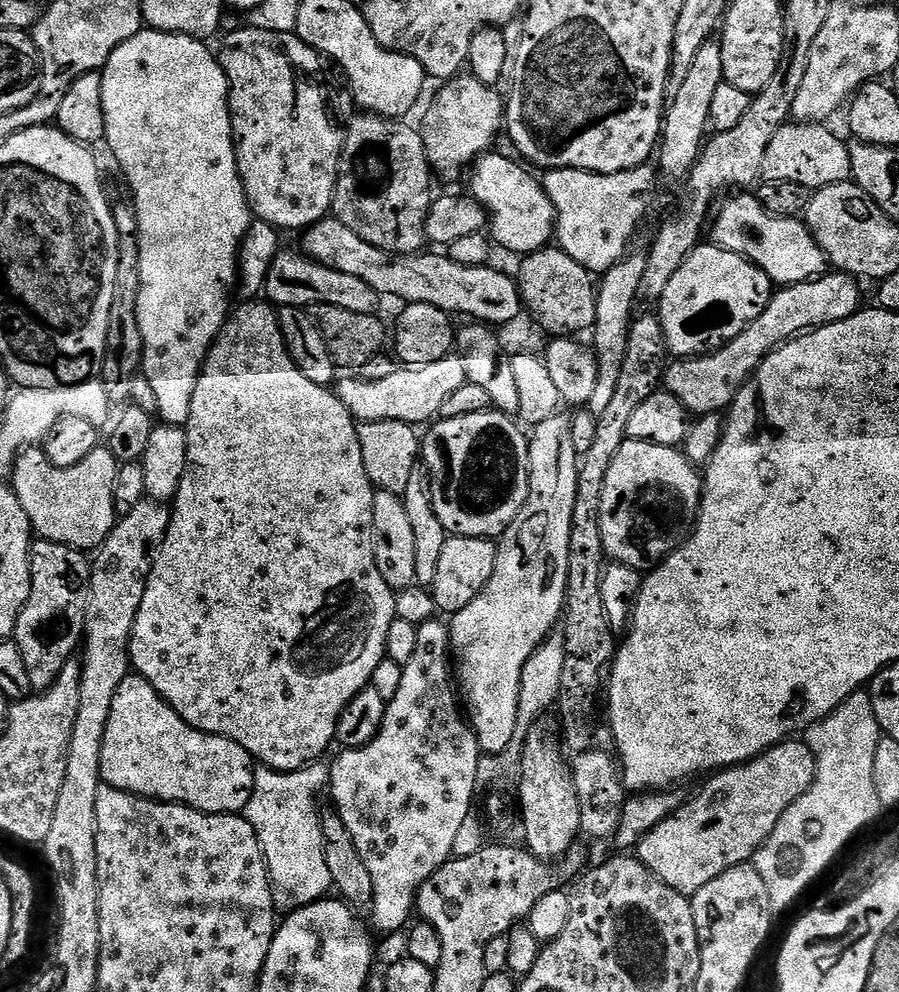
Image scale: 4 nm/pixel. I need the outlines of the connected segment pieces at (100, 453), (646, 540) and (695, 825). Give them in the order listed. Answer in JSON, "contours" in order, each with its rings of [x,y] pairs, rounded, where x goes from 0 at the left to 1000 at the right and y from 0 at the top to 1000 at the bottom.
{"contours":[[[[37,450],[18,461],[11,487],[20,506],[24,506],[24,514],[29,514],[29,522],[33,522],[37,537],[43,543],[98,558],[115,552],[129,529],[131,517],[127,490],[132,477],[133,468],[119,450],[100,454],[99,460],[91,462],[87,470],[72,472],[60,470],[60,466],[51,462],[48,451]]],[[[695,444],[683,466],[679,466],[674,490],[670,490],[667,529],[673,561],[692,571],[701,571],[713,579],[736,569],[751,552],[755,552],[770,539],[774,531],[774,520],[779,517],[779,499],[782,493],[775,469],[768,467],[755,451],[729,448],[722,444]]],[[[878,744],[862,750],[846,762],[784,785],[783,795],[766,810],[758,809],[751,821],[715,843],[710,866],[741,893],[769,905],[799,881],[833,870],[852,845],[861,841],[865,825],[901,796],[907,783],[908,765],[893,745]]]]}

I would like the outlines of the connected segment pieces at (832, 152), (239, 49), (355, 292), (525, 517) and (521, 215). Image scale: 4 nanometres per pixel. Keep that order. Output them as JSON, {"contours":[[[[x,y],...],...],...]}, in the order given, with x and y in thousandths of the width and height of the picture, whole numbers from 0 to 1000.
{"contours":[[[[878,123],[870,125],[861,139],[857,139],[857,147],[852,147],[852,156],[848,159],[846,178],[857,183],[888,183],[888,188],[897,188],[901,192],[941,185],[947,182],[945,151],[940,142],[934,142],[917,125],[892,125]]],[[[267,26],[261,31],[255,31],[249,37],[249,45],[242,48],[242,59],[247,71],[254,80],[254,110],[258,116],[258,138],[263,141],[263,162],[269,179],[271,195],[276,208],[286,222],[295,222],[304,226],[308,232],[316,230],[334,230],[341,232],[368,215],[372,204],[372,192],[378,174],[378,156],[383,150],[383,137],[374,130],[369,117],[365,114],[365,101],[360,98],[360,89],[356,86],[356,61],[358,56],[340,42],[333,39],[329,32],[306,33],[301,30],[289,30],[277,26]]],[[[317,249],[305,260],[300,268],[300,276],[294,285],[293,297],[304,307],[311,310],[346,311],[349,306],[376,308],[380,313],[389,313],[404,319],[419,318],[424,313],[425,300],[403,280],[394,280],[389,276],[380,276],[370,270],[353,266],[350,262],[339,258],[337,253]]],[[[620,417],[591,432],[587,440],[587,497],[585,498],[585,506],[581,510],[581,514],[576,514],[572,526],[567,526],[567,530],[562,534],[561,539],[555,541],[552,553],[552,570],[549,571],[549,579],[545,583],[545,587],[541,587],[541,591],[534,596],[532,603],[527,603],[527,607],[523,607],[523,611],[518,611],[514,616],[506,618],[501,625],[505,681],[509,686],[509,698],[514,703],[514,714],[518,719],[521,729],[524,730],[527,740],[532,744],[535,759],[544,762],[554,761],[555,758],[563,756],[563,752],[566,751],[572,739],[572,730],[576,723],[577,689],[581,688],[582,672],[585,667],[590,666],[590,661],[598,655],[601,649],[624,628],[627,620],[627,604],[630,603],[630,591],[632,590],[632,564],[634,563],[634,534],[636,533],[636,523],[638,522],[638,498],[643,498],[643,478],[645,477],[638,446],[634,442],[635,428],[635,422],[631,418],[627,420],[627,417]]],[[[552,151],[535,157],[526,166],[523,175],[523,197],[543,214],[545,238],[555,249],[557,246],[563,253],[578,254],[577,256],[600,254],[602,250],[608,250],[615,245],[618,213],[604,184],[597,178],[595,181],[586,173],[588,170],[577,160],[574,161],[555,157]]]]}

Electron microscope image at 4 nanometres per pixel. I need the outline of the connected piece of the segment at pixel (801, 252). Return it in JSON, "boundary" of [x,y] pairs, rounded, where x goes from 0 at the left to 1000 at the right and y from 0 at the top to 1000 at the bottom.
{"boundary":[[[836,196],[811,198],[814,199],[810,203],[806,201],[800,207],[801,215],[799,215],[799,210],[791,223],[791,245],[839,264],[839,268],[846,270],[863,288],[891,286],[898,282],[909,282],[911,278],[918,277],[917,253],[910,248],[910,244],[893,221],[858,218]]]}

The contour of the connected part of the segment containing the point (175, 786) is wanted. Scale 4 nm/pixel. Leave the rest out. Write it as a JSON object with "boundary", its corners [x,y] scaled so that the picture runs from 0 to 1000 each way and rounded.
{"boundary":[[[143,679],[131,692],[113,748],[111,784],[119,793],[167,806],[207,810],[221,819],[267,821],[275,816],[283,800],[285,775],[280,762],[269,752],[265,752],[265,748],[211,732],[174,699],[171,692],[167,692],[167,688],[162,688],[157,681]]]}

